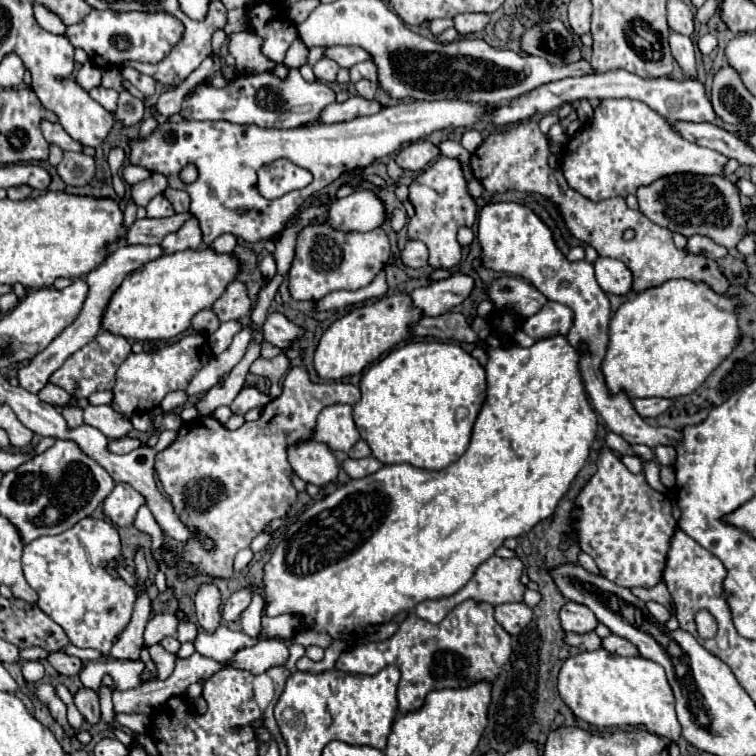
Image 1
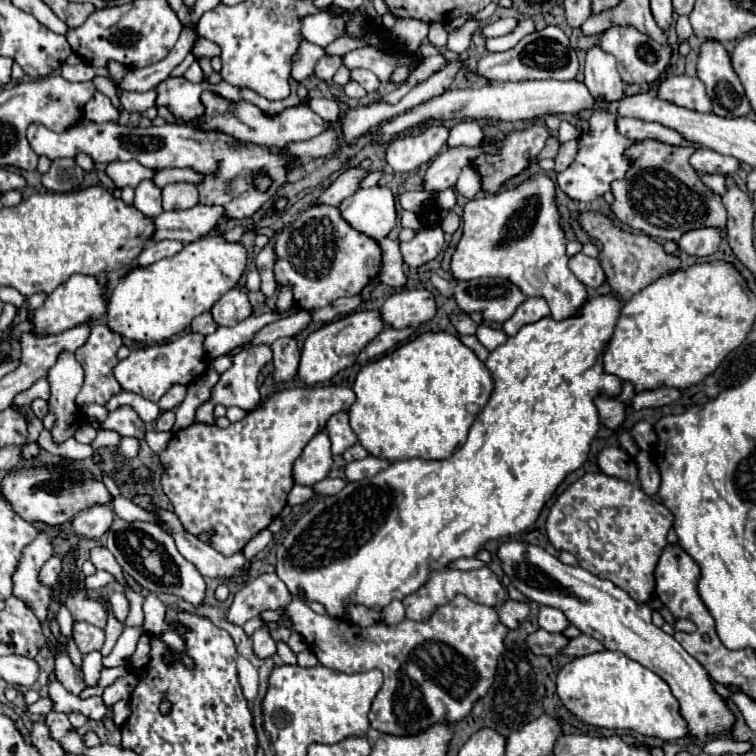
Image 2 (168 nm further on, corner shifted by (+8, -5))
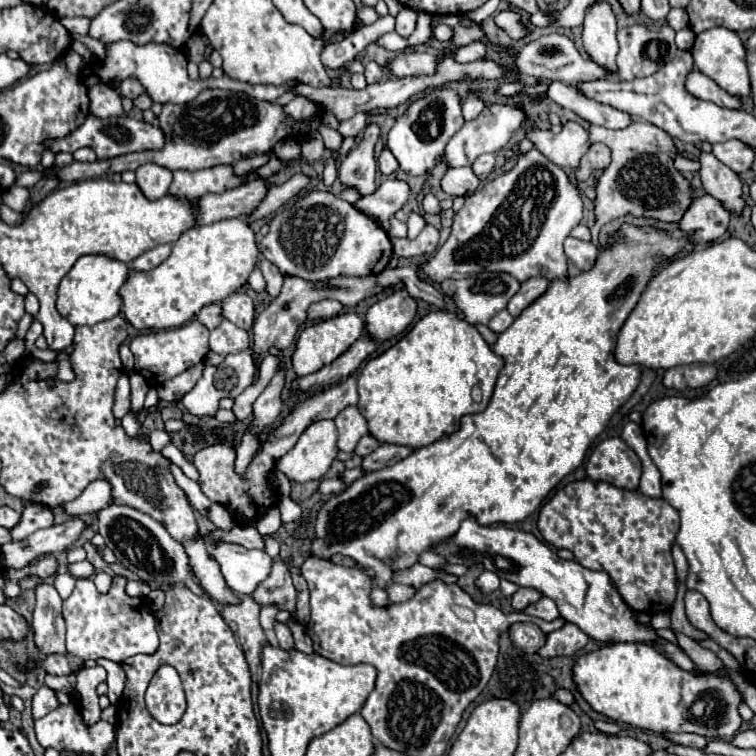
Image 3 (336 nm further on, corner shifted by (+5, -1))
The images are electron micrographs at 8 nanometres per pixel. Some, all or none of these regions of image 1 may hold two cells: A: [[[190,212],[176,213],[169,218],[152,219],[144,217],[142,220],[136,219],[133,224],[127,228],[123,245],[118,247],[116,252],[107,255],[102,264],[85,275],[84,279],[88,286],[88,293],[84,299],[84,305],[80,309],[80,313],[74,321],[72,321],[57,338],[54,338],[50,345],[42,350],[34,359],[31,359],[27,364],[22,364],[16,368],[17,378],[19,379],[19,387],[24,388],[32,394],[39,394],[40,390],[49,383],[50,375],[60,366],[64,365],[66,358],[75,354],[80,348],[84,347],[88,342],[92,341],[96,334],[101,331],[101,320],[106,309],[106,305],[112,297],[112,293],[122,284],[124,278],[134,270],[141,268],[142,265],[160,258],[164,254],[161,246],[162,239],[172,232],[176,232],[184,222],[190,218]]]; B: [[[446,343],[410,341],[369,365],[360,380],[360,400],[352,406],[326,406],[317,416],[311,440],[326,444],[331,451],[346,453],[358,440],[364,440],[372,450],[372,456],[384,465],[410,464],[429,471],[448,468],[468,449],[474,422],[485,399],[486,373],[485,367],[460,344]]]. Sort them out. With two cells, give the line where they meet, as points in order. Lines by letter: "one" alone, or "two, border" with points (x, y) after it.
A: two, border (124, 244), (142, 244), (160, 245)
B: two, border (352, 406), (352, 419), (361, 439)

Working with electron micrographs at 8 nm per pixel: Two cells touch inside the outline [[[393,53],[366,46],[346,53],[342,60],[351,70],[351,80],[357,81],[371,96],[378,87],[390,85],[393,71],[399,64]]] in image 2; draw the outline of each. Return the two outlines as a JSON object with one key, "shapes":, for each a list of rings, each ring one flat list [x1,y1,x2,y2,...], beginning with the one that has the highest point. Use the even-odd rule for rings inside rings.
{"shapes":[[[366,46,346,53,342,56,342,60,344,66,350,70,364,68,372,71,381,81,382,86,385,86,386,83,390,85,393,71,399,64,393,53]],[[364,68,352,69,351,80,357,81,367,91,368,96,371,96,378,87,382,87,381,81,375,73]]]}

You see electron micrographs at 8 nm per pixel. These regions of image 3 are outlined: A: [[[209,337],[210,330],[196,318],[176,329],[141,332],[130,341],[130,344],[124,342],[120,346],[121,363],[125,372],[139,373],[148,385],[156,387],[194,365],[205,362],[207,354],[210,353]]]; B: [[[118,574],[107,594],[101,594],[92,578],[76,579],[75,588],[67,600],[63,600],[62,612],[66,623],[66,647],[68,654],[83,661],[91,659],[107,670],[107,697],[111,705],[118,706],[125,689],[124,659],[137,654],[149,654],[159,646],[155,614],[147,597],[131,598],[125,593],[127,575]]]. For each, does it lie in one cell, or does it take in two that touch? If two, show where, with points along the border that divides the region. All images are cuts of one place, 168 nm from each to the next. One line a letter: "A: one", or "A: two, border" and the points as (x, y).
A: two, border (129, 344), (128, 346), (133, 355), (134, 371)
B: two, border (95, 661), (99, 657), (105, 657), (117, 660), (121, 664)

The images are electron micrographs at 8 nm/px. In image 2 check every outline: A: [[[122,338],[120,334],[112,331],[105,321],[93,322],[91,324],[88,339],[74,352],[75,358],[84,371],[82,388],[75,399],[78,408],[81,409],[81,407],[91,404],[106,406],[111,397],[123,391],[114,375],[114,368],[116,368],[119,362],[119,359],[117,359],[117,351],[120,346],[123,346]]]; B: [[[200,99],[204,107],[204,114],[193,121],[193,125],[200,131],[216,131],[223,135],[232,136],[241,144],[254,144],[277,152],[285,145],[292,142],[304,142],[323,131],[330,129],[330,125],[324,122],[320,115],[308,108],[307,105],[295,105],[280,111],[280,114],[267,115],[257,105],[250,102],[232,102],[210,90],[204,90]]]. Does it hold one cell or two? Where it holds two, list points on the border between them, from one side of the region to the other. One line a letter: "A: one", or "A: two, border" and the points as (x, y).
A: one
B: one

